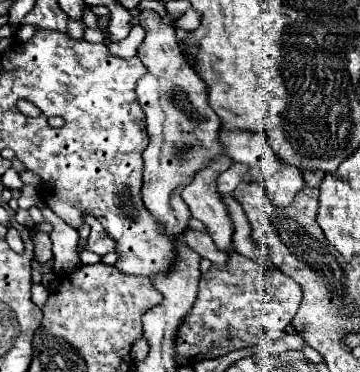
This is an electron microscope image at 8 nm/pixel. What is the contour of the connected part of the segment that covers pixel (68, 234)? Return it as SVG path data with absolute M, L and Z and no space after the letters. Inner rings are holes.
M42 205L42 213L54 227L54 231L50 233L50 239L54 243L54 273L64 275L66 271L74 271L76 267L80 267L80 259L78 259L78 251L76 251L78 231L68 227L56 215L52 215L50 207Z

